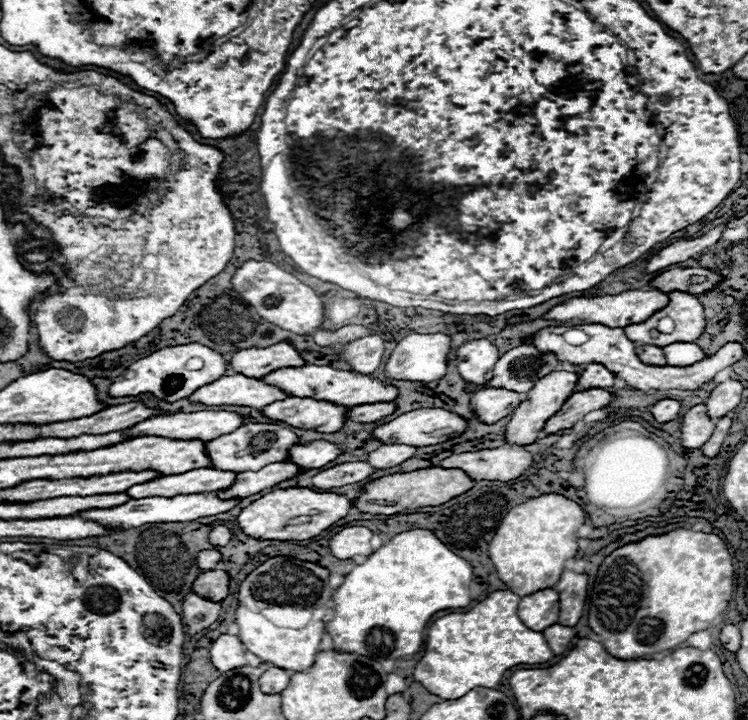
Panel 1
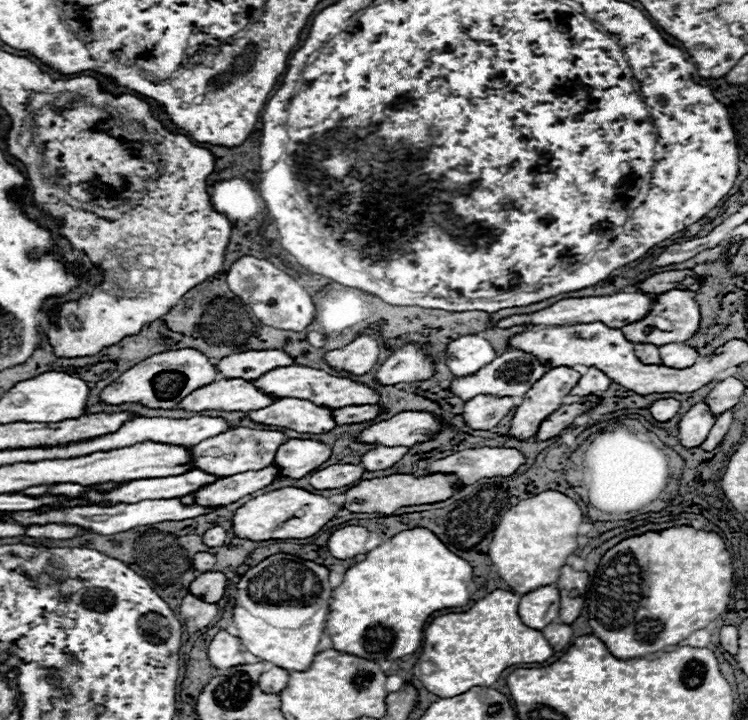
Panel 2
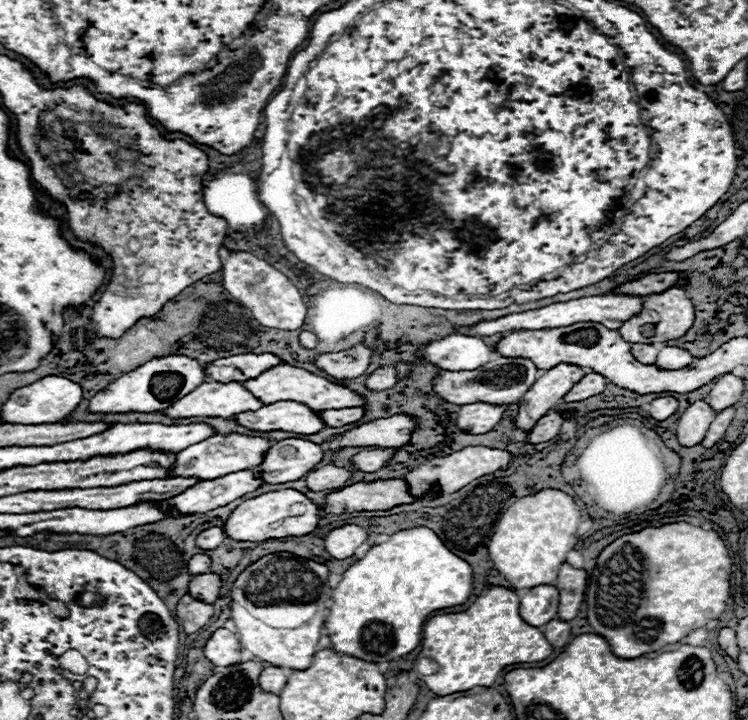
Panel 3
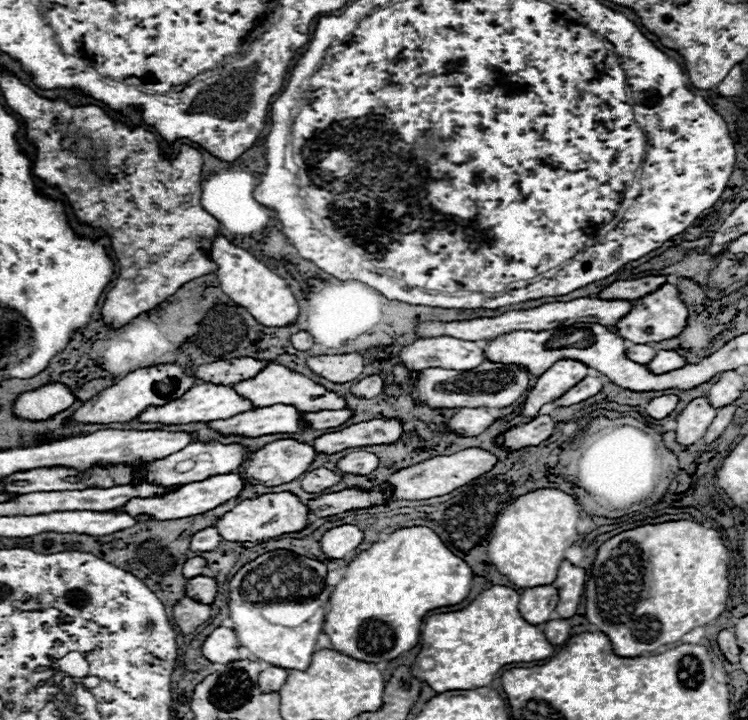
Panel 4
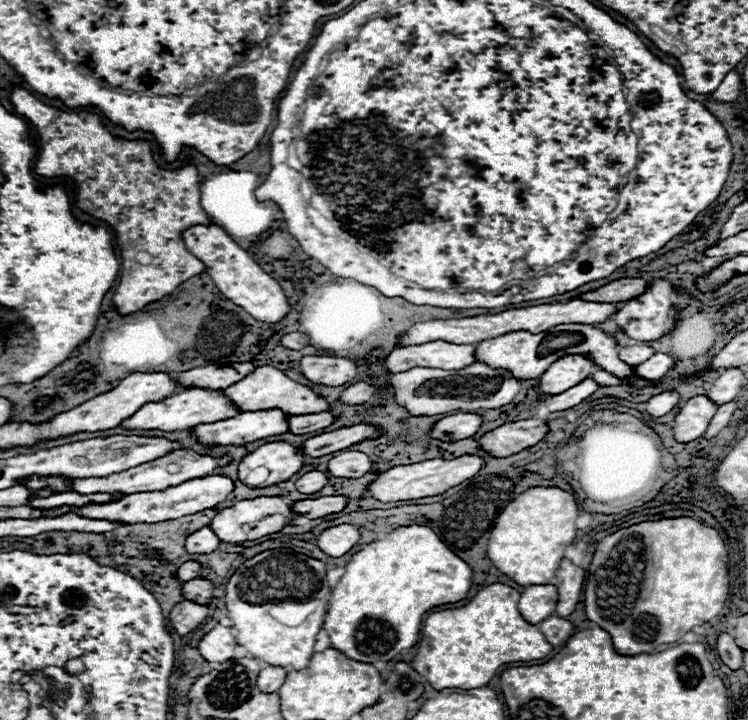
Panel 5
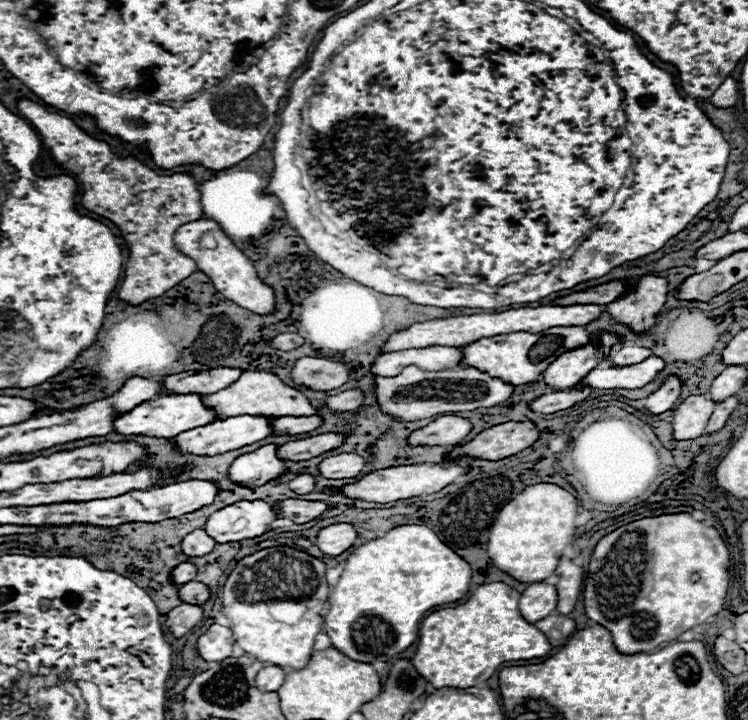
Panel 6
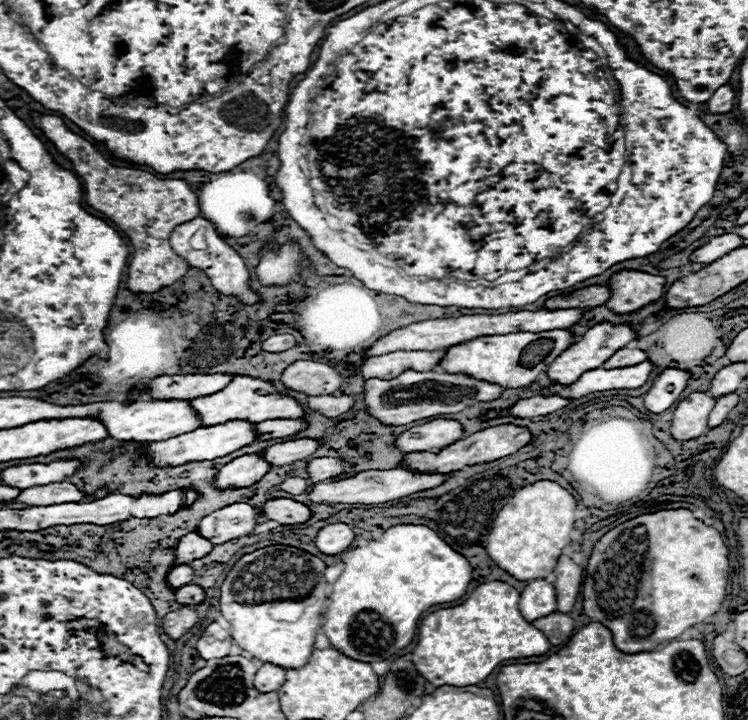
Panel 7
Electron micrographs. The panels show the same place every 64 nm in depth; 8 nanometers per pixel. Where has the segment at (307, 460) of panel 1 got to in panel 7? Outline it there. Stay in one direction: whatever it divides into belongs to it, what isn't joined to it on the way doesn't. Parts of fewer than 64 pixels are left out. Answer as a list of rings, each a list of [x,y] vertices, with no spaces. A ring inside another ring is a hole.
[[[248,454],[240,456],[226,466],[220,468],[214,476],[214,486],[218,490],[228,490],[228,488],[240,488],[240,486],[250,486],[256,480],[260,480],[266,472],[270,470],[270,464],[260,460],[258,454]]]

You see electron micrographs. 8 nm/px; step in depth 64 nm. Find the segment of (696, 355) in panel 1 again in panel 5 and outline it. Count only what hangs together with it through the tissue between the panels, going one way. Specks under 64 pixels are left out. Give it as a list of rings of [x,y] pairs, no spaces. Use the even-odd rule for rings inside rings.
[[[656,352],[654,356],[650,356],[646,362],[634,366],[634,374],[638,378],[644,378],[644,380],[658,380],[662,378],[670,368],[674,366],[674,360],[670,356],[664,356],[660,352]]]

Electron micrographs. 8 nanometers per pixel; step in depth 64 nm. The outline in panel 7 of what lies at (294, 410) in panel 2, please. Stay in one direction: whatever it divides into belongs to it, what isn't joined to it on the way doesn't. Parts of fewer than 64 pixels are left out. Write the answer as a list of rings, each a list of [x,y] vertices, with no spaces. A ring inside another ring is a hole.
[[[232,420],[230,424],[222,424],[222,426],[196,428],[192,432],[180,434],[176,438],[148,444],[144,448],[144,456],[148,458],[150,464],[156,464],[156,466],[182,466],[182,464],[188,464],[188,462],[202,462],[202,460],[222,458],[222,456],[226,456],[226,454],[230,454],[234,450],[240,450],[240,448],[252,444],[254,442],[254,426],[256,424]]]

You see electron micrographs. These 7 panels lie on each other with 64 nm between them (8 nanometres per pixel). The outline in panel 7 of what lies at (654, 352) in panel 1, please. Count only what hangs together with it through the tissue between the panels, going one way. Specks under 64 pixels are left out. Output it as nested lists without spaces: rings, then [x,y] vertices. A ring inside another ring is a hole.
[[[620,348],[614,356],[610,356],[602,368],[624,368],[624,366],[632,366],[632,364],[640,364],[642,360],[646,360],[646,352],[638,350],[638,348]]]

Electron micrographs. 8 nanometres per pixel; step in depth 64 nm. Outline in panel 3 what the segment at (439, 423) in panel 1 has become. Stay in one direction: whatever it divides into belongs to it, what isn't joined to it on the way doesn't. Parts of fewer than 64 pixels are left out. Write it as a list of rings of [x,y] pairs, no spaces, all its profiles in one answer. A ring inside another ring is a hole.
[[[396,414],[390,418],[372,420],[360,424],[344,434],[332,436],[330,440],[322,442],[328,450],[338,450],[346,446],[378,446],[378,448],[400,448],[410,440],[412,428],[416,422],[406,414]]]

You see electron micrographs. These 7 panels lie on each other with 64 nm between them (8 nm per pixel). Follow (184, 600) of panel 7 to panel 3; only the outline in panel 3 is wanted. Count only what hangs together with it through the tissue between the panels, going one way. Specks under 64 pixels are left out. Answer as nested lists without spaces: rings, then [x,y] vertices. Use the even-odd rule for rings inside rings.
[[[198,574],[188,584],[188,594],[196,600],[202,600],[206,604],[212,604],[218,600],[220,594],[220,578],[216,574]]]

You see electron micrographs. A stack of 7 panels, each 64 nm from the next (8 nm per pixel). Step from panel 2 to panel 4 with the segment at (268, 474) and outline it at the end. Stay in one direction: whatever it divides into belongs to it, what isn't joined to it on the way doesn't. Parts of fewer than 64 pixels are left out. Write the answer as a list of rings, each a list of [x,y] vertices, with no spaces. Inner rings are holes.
[[[220,474],[220,476],[210,476],[208,480],[200,480],[200,482],[192,482],[192,484],[184,484],[182,488],[170,490],[164,496],[150,496],[150,498],[130,498],[124,506],[116,508],[114,512],[126,512],[130,516],[140,516],[140,514],[148,514],[152,520],[174,520],[174,518],[186,518],[186,516],[194,516],[200,512],[208,512],[220,504],[224,504],[224,500],[230,500],[232,496],[238,496],[240,490],[244,488],[244,480],[238,474]]]

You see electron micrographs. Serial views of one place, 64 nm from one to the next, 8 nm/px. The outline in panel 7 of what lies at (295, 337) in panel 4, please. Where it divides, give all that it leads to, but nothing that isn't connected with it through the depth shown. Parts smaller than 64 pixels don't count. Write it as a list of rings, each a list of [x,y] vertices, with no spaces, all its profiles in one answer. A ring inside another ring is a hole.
[[[276,334],[276,336],[270,336],[262,342],[264,352],[284,352],[292,346],[296,346],[296,340],[290,334]]]

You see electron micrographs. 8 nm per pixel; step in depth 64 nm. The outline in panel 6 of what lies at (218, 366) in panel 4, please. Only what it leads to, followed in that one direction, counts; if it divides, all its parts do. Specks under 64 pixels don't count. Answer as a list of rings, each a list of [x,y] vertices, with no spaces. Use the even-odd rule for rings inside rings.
[[[218,368],[204,372],[182,372],[162,378],[162,386],[166,394],[208,394],[226,388],[240,376],[238,368]]]

